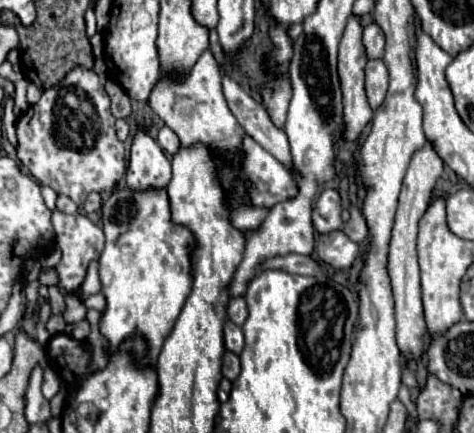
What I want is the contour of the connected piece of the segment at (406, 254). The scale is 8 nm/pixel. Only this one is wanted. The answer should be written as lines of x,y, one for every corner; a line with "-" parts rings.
426,142
422,150
416,150
410,166
406,170
400,198
398,198
398,210
394,218
394,228
392,228
392,240
388,248
388,276
392,282
392,292
396,300
396,340
398,348
406,356
414,356
420,360
426,344
426,324
422,316
422,292
420,292
420,270
418,270
418,256
416,256
416,234
418,234
418,220
422,218
424,210
430,204
432,190
436,186
436,180
442,176
444,162
434,154
434,146

